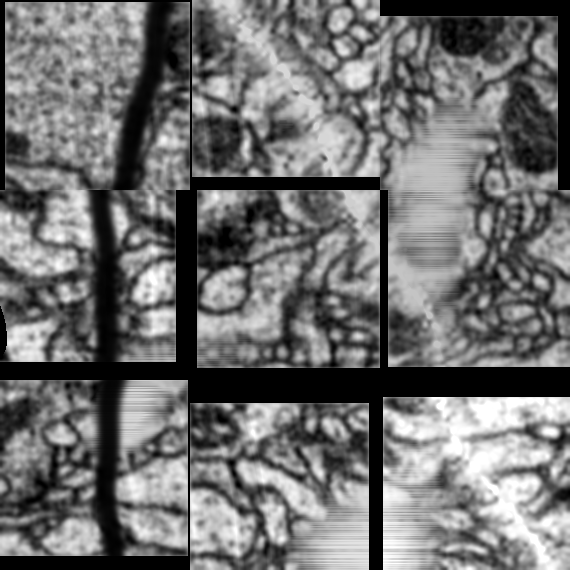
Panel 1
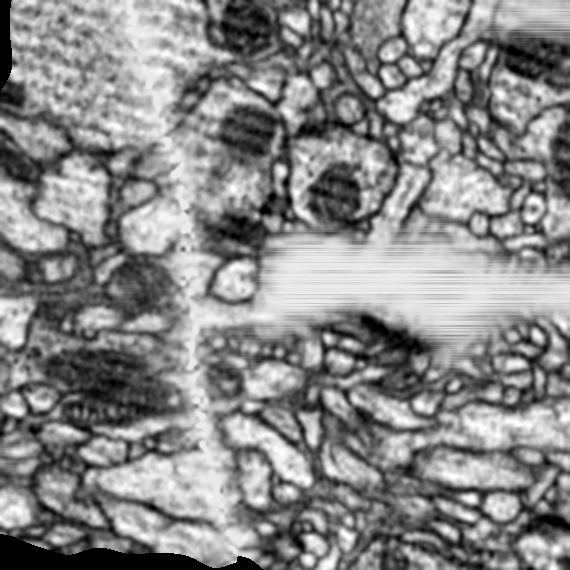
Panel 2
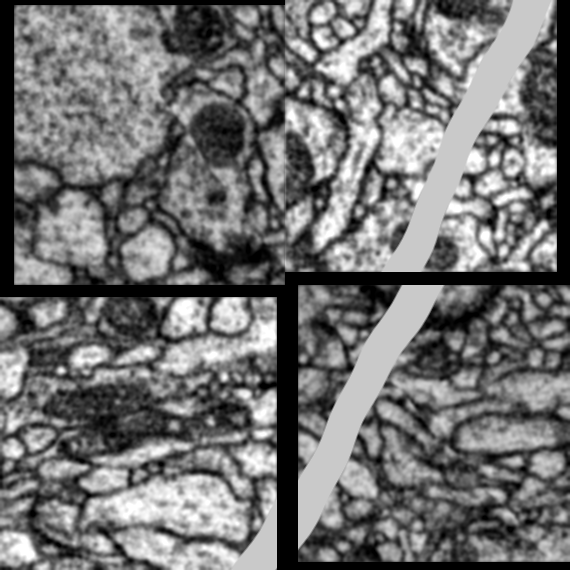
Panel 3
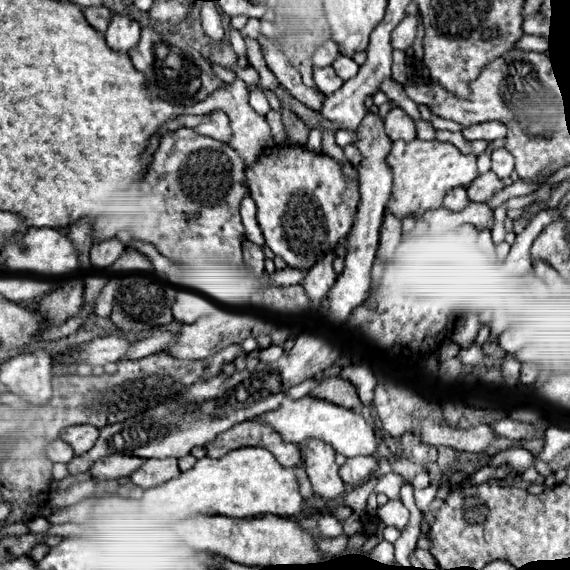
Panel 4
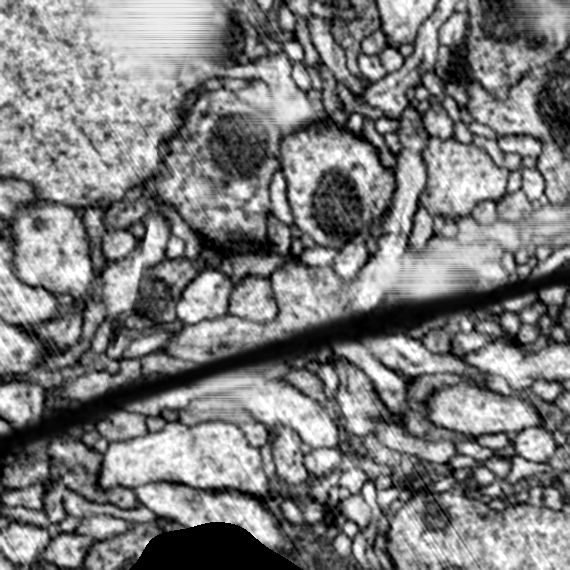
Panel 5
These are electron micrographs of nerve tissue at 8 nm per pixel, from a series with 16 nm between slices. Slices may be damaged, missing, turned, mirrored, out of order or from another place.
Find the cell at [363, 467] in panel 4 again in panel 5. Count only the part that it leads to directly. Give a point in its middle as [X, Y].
[319, 463]

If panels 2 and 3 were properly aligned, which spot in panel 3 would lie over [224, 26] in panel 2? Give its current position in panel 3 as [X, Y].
[177, 32]

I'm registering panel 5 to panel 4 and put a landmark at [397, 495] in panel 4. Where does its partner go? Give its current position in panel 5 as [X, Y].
[359, 490]

